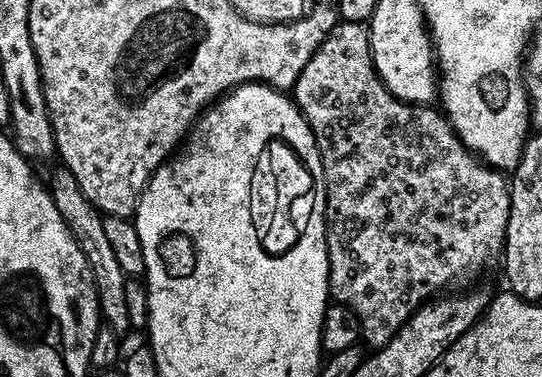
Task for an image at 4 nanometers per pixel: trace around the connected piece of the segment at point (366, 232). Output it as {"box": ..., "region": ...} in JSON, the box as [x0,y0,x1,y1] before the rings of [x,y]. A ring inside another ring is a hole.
{"box":[294,20,510,350],"region":[[[337,20],[334,28],[322,39],[318,51],[310,55],[310,63],[302,67],[294,86],[294,100],[300,108],[300,114],[306,119],[310,131],[316,140],[316,146],[322,159],[324,172],[324,238],[328,244],[328,291],[333,302],[350,307],[360,324],[360,336],[378,350],[412,318],[413,313],[424,304],[433,300],[447,285],[455,283],[459,277],[469,273],[476,277],[492,260],[501,256],[504,247],[504,232],[510,215],[510,185],[501,170],[484,164],[475,153],[472,153],[460,142],[460,137],[452,129],[447,116],[439,108],[428,105],[410,105],[399,101],[382,83],[378,71],[372,62],[372,48],[368,26],[362,21]]]}

